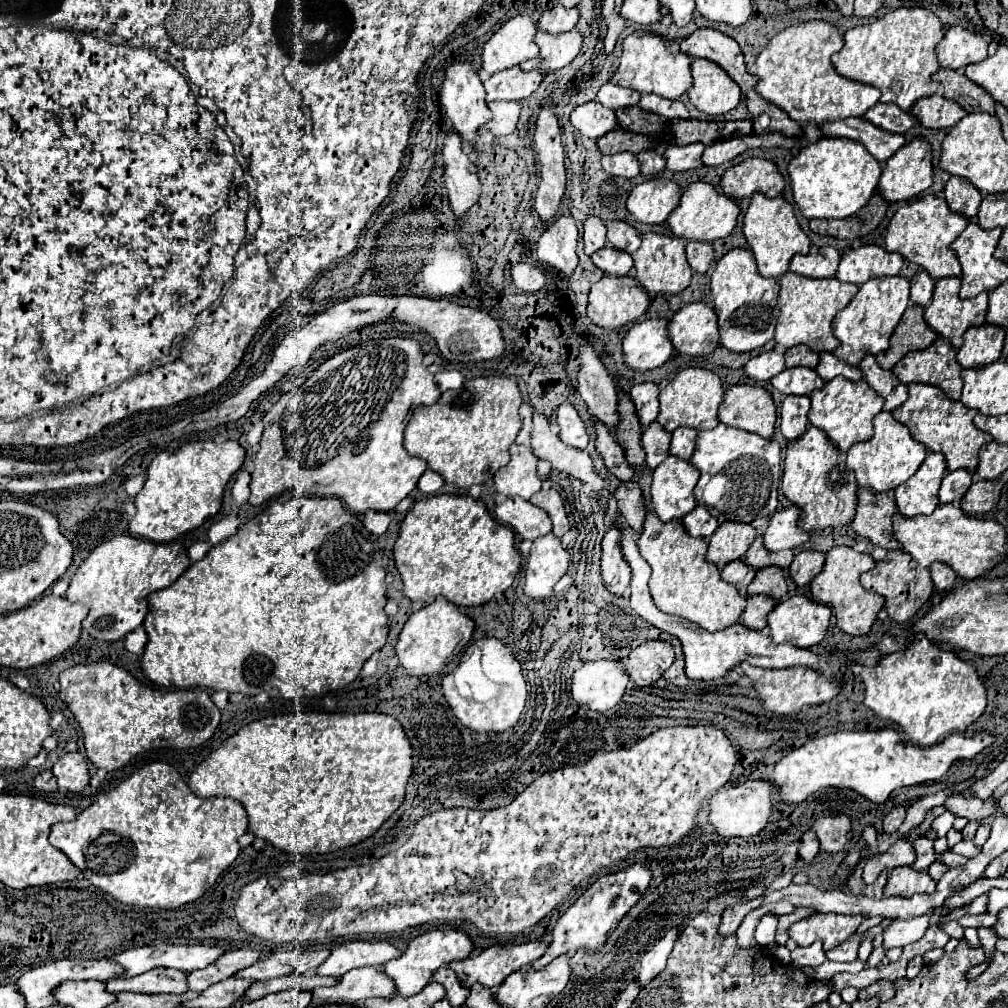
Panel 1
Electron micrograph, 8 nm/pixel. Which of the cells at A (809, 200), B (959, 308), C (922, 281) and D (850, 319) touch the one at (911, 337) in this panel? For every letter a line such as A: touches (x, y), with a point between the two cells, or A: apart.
A: apart
B: touches (928, 324)
C: touches (917, 304)
D: touches (894, 330)

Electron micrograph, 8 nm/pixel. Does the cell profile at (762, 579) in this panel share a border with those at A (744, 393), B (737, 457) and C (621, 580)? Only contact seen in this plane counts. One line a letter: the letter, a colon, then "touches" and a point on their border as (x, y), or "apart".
A: apart
B: apart
C: apart

